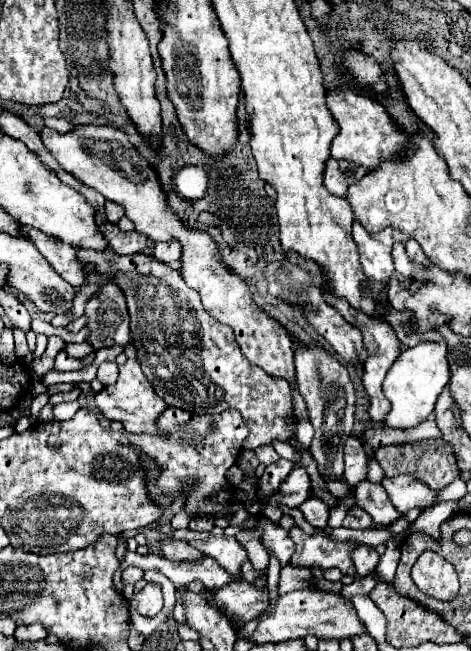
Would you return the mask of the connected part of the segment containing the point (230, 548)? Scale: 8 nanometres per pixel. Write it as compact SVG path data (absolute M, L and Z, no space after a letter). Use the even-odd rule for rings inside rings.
M176 530L172 538L184 540L190 546L198 548L202 554L212 556L226 572L230 572L234 578L238 578L240 564L248 560L246 550L238 544L232 536L212 536L208 532L192 532L192 530Z

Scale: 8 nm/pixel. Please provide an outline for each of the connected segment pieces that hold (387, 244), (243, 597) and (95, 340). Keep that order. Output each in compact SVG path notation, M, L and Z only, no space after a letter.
M354 224L352 238L358 244L358 254L364 266L364 274L370 280L382 282L394 274L392 254L390 254L394 242L404 242L408 256L414 262L428 264L428 258L424 256L420 244L416 244L416 240L412 240L406 232L400 232L396 228L386 228L380 234L368 234L362 224Z
M234 580L212 594L214 594L212 602L216 606L226 608L232 620L236 622L248 622L258 618L262 612L266 612L270 604L268 588L258 590L254 584L240 582L240 580Z
M106 282L100 292L86 302L86 316L88 316L88 328L92 332L90 344L100 350L104 346L114 346L114 344L128 344L130 342L130 316L126 308L124 294L116 288L116 284Z

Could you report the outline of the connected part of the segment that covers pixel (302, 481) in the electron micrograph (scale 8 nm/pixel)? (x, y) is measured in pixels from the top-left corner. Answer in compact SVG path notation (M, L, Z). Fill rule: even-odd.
M294 466L288 478L280 484L278 492L266 500L266 506L288 506L288 508L298 508L310 492L310 478L304 468Z

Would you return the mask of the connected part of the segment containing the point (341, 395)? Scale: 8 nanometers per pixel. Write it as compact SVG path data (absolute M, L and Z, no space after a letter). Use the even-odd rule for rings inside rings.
M298 342L294 350L294 364L296 364L296 380L298 392L302 394L308 420L314 426L314 438L310 444L312 458L318 464L318 472L324 480L344 480L344 444L352 434L354 426L354 384L350 380L348 370L324 348L308 346Z

